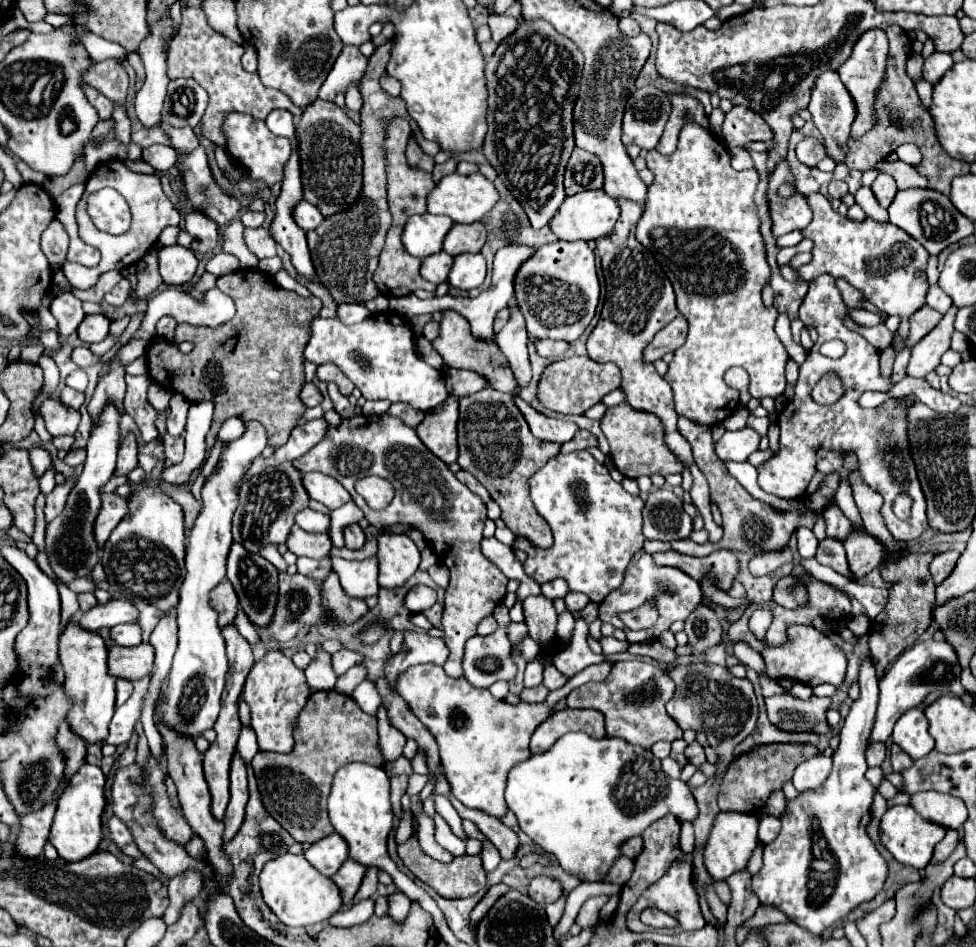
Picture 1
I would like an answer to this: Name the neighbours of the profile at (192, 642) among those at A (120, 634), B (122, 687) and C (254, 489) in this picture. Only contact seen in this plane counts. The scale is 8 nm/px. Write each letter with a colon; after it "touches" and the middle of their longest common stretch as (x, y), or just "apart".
A: apart
B: apart
C: touches (233, 515)

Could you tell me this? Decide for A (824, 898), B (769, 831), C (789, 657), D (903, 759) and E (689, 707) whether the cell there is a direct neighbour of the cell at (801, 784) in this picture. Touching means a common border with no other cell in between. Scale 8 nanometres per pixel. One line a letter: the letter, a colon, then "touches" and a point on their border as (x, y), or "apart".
A: touches (824, 780)
B: apart
C: apart
D: apart
E: apart

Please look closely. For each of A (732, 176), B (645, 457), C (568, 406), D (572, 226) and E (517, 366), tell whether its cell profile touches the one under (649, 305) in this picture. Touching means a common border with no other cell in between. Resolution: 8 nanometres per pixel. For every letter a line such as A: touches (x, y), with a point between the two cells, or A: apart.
A: touches (656, 261)
B: touches (664, 430)
C: touches (611, 362)
D: touches (615, 223)
E: apart

